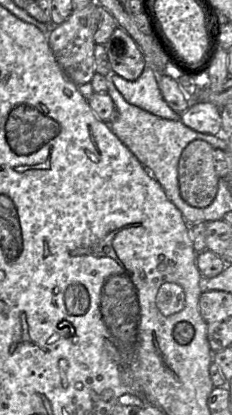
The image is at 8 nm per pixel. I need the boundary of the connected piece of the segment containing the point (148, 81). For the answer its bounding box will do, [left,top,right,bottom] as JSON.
[110,66,180,120]

